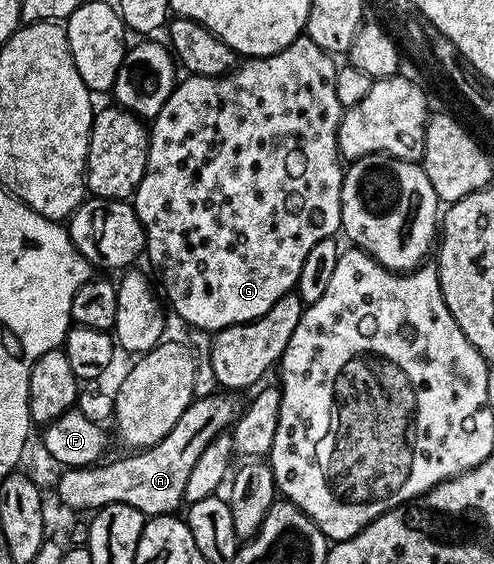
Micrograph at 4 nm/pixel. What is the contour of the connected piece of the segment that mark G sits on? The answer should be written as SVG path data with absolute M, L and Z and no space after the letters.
M300 36L296 40L292 40L292 44L288 44L288 48L284 48L280 52L276 52L272 56L264 56L263 58L246 58L239 61L234 69L226 74L216 76L196 76L195 74L183 77L175 85L172 96L168 96L168 100L164 104L164 108L160 108L160 112L152 120L150 131L150 151L148 152L148 164L144 176L140 180L140 184L136 188L132 205L136 216L142 225L142 231L146 233L145 257L150 257L150 262L154 265L154 270L158 273L158 278L162 281L162 286L166 289L165 301L170 301L174 305L174 310L187 322L190 326L195 326L198 330L210 330L209 332L217 332L228 328L229 326L242 326L246 322L255 322L260 316L264 316L272 308L272 304L276 304L276 300L280 300L288 293L291 293L298 285L298 277L300 276L300 268L304 268L304 260L308 260L308 252L312 252L312 248L316 248L316 244L320 244L320 240L325 238L334 238L342 229L342 176L344 173L344 159L338 153L338 129L340 128L340 120L344 113L344 107L340 104L340 99L336 97L336 72L339 63L328 52L324 52L324 48L320 48L317 44L312 44L312 40L305 36Z

